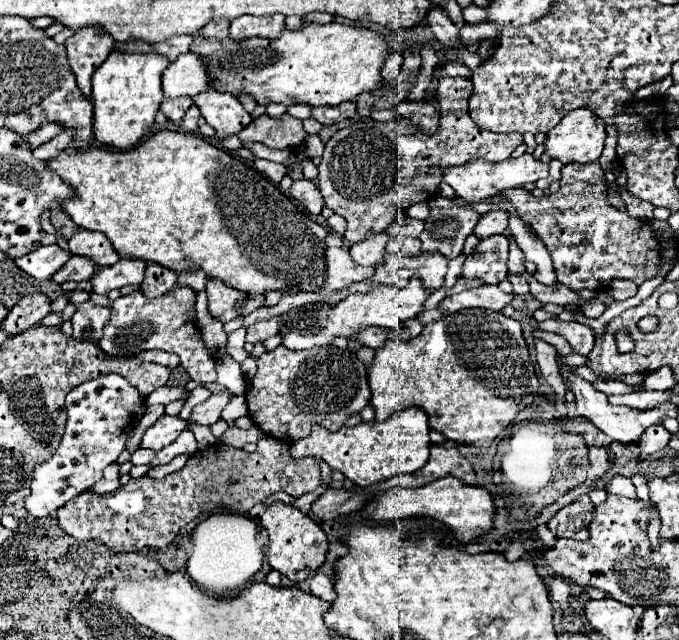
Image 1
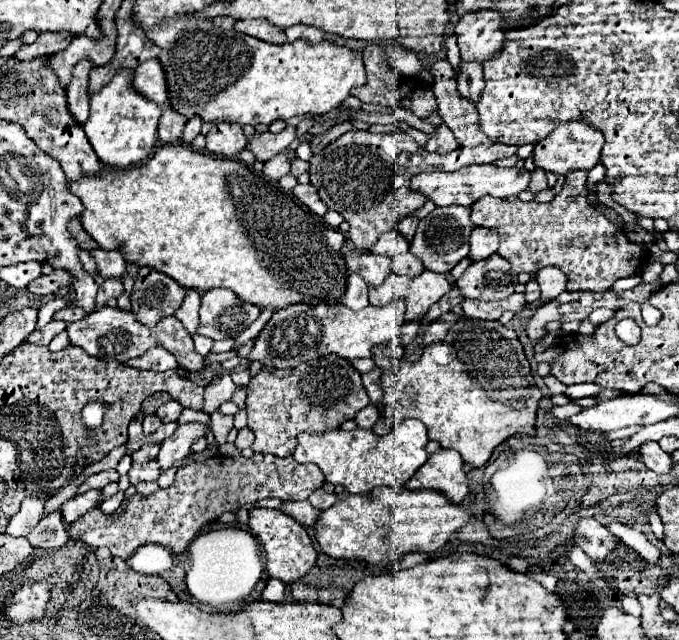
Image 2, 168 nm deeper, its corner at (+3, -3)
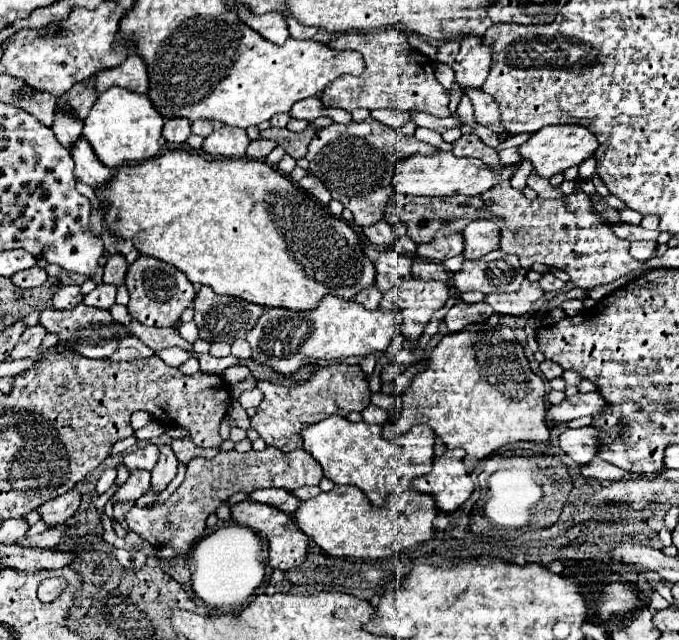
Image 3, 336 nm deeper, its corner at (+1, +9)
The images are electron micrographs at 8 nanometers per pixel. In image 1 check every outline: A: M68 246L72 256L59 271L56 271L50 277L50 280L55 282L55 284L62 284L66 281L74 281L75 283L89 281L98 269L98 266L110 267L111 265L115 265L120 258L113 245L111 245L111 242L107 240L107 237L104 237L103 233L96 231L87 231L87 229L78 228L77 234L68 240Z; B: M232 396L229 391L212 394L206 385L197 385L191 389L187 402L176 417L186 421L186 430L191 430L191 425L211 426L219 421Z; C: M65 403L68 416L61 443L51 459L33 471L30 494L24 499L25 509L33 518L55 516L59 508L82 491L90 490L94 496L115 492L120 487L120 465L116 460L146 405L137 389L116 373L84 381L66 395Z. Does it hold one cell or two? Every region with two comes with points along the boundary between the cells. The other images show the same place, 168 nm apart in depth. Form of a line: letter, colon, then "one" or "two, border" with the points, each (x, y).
A: two, border (72, 255), (87, 256), (98, 265)
B: two, border (212, 394), (192, 408), (186, 421)
C: two, border (115, 462), (111, 462), (102, 471), (102, 475), (90, 489)

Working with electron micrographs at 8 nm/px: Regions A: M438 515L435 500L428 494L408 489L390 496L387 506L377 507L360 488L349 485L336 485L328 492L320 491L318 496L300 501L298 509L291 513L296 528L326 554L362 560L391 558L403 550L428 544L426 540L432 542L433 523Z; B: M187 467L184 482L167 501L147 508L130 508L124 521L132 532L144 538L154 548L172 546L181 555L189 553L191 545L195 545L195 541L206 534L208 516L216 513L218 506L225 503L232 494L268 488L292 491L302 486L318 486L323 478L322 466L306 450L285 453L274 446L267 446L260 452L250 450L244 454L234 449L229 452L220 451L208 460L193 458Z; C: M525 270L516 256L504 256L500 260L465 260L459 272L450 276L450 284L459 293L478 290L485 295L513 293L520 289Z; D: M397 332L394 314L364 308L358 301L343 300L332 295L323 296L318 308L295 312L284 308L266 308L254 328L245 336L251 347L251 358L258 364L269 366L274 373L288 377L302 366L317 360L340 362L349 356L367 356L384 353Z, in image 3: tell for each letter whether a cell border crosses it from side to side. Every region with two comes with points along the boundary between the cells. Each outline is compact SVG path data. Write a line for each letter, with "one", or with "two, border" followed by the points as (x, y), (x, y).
A: one
B: one
C: one
D: one

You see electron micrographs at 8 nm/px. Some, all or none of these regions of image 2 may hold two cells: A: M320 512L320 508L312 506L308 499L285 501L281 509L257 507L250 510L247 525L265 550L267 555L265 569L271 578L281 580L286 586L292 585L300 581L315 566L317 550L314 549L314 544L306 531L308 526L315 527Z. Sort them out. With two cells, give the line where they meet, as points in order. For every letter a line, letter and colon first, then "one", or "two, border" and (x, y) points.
A: two, border (280, 509), (293, 517), (306, 528)

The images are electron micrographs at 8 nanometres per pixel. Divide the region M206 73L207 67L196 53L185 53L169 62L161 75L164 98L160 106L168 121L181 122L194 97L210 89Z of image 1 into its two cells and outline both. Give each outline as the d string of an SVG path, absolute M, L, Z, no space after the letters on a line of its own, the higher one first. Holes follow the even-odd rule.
M185 53L176 57L161 75L162 91L166 100L188 96L210 89L210 79L206 76L207 67L196 53Z
M188 96L176 97L174 100L163 98L160 111L165 114L168 121L181 122L193 104L194 98Z

